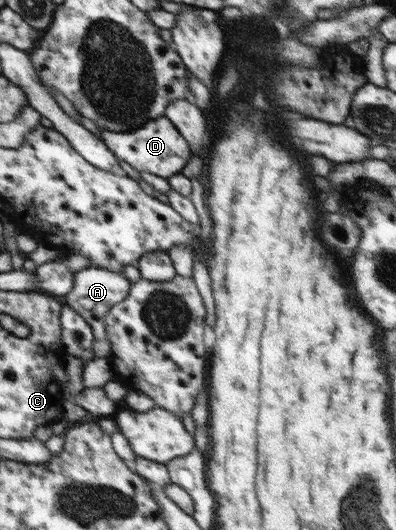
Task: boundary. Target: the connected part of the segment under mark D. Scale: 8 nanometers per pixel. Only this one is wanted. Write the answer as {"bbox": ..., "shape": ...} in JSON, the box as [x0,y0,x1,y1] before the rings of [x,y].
{"bbox":[100,116,191,180],"shape":[[[160,116],[129,132],[113,132],[102,127],[100,129],[103,132],[103,140],[111,150],[135,171],[151,173],[168,180],[171,176],[181,173],[191,158],[186,139],[178,127],[165,116]]]}

